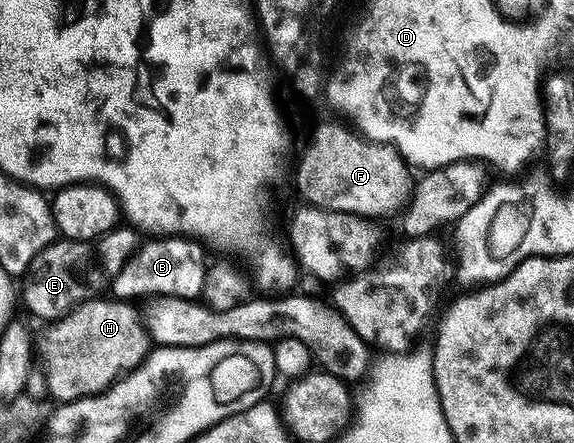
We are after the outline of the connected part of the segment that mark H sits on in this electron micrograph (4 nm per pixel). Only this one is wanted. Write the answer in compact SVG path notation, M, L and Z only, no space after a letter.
M120 298L88 300L72 308L67 315L46 323L37 336L35 356L47 378L49 396L57 402L97 396L120 380L126 372L138 368L151 351L149 335L132 303Z

